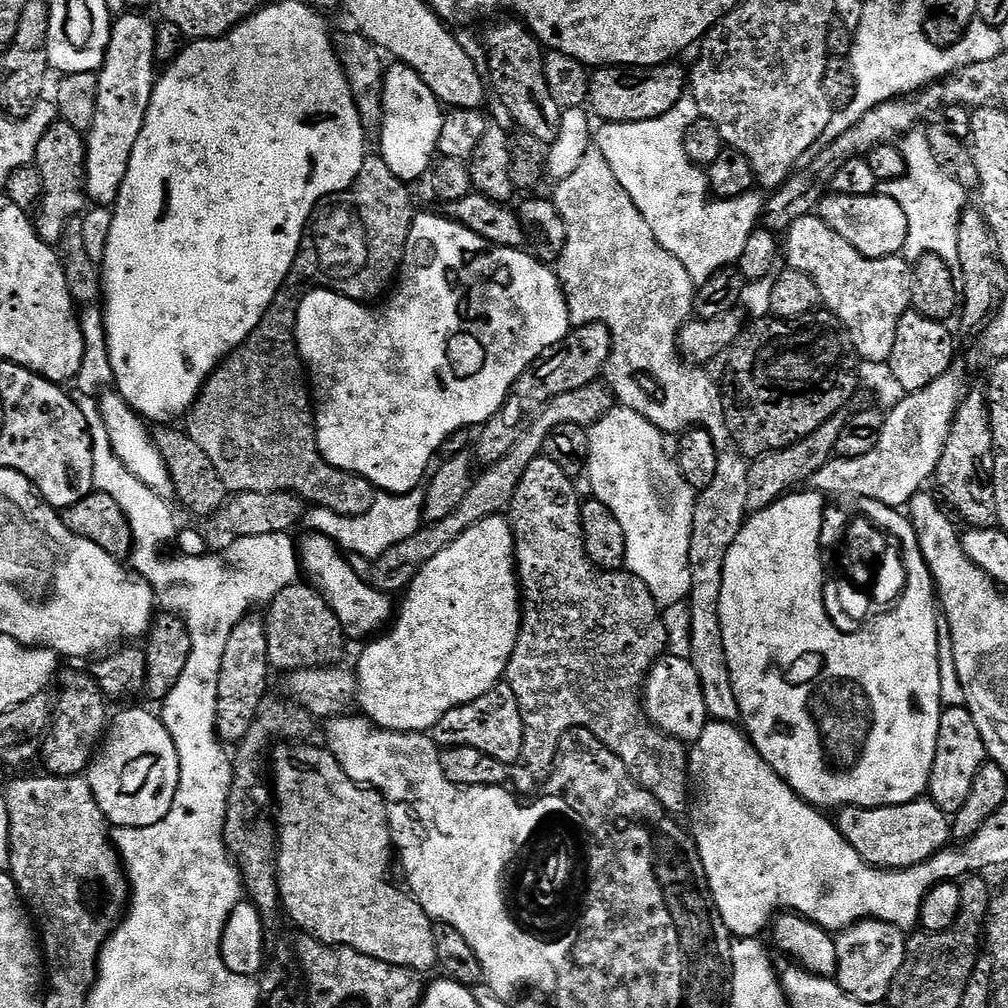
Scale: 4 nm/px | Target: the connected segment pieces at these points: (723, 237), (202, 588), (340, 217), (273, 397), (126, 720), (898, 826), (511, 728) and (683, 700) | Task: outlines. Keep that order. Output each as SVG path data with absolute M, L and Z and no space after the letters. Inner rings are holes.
M685 94L671 110L653 120L629 124L605 123L604 129L597 136L595 133L594 144L603 154L604 161L608 163L610 170L614 170L614 178L622 182L622 190L630 194L642 218L646 218L646 226L650 226L656 241L667 252L674 254L674 258L678 258L682 266L686 266L693 285L699 286L715 275L720 268L735 265L739 261L740 255L746 249L747 239L758 228L758 221L764 210L765 197L756 190L749 190L744 195L735 198L713 198L710 195L710 185L705 169L692 162L687 156L684 145L684 136L688 128L697 120L698 113L694 98L691 94Z
M287 532L262 534L251 538L235 537L229 543L231 545L226 552L229 566L220 564L219 560L210 554L201 556L180 554L178 558L162 558L160 560L152 556L143 558L138 570L151 586L159 609L169 615L179 616L186 624L190 634L190 657L183 668L182 677L171 688L172 693L218 696L218 678L220 677L222 656L225 653L226 644L230 640L230 634L249 615L248 610L252 606L269 603L286 586L299 581L301 562L297 543L293 542L292 538Z
M369 155L358 178L346 191L337 192L317 204L316 211L313 212L312 219L308 221L308 227L304 230L304 241L300 243L303 259L308 259L308 264L312 268L301 267L299 269L301 278L312 280L310 282L312 288L329 288L339 296L351 300L372 302L375 301L372 300L375 296L383 297L384 287L388 283L391 285L400 271L413 215L414 201L410 195L409 185L399 180L379 155Z
M232 356L227 357L208 377L196 403L186 416L188 436L194 438L202 450L206 450L206 458L214 462L214 470L218 470L218 478L222 478L224 487L232 494L295 492L309 505L325 508L334 514L365 516L376 501L377 489L355 472L344 472L324 461L316 445L314 404L306 380L296 380L296 376L288 380L288 376L284 376L284 384L288 384L288 388L284 388L284 384L276 384L276 368L264 368L264 364L256 364L252 372L256 372L256 376L240 384L240 380L236 380L236 360Z
M128 708L117 714L104 740L102 736L102 743L86 769L86 779L92 794L98 794L96 802L101 808L102 798L108 798L110 794L126 796L130 792L148 792L148 786L162 786L156 794L158 798L166 798L166 789L177 775L178 766L174 742L164 729L161 717L155 711L147 712L144 708Z
M931 798L908 804L888 804L885 808L839 809L841 834L867 864L875 868L903 870L926 862L950 844L950 820Z
M501 682L482 694L482 698L447 712L430 729L430 735L438 746L443 746L448 740L484 740L482 754L490 754L490 758L498 758L498 762L503 764L515 765L520 760L524 745L524 723L518 698L514 698L514 690L510 690L506 682Z
M661 655L652 665L642 689L642 703L648 719L655 727L681 742L695 742L702 738L702 730L710 723L703 698L702 683L692 661L688 658Z

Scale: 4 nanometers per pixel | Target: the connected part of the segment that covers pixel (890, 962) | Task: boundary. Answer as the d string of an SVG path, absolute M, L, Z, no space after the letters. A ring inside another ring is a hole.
M861 920L859 924L843 929L835 937L835 941L838 954L838 966L834 977L836 983L858 1002L866 1002L869 1006L883 1005L888 999L895 976L906 958L908 941L905 933L892 924L883 924L881 920Z

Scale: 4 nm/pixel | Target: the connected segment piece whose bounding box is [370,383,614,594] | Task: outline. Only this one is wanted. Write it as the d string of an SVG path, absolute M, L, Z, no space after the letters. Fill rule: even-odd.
M599 383L586 386L582 390L570 390L561 396L555 396L549 404L540 409L538 415L529 423L520 439L497 464L489 464L473 481L471 489L463 496L463 501L446 518L433 521L430 525L421 527L412 537L402 543L396 543L389 551L375 559L372 568L371 585L388 594L403 591L412 583L413 578L430 558L440 554L442 550L460 537L472 525L479 521L499 516L511 505L514 490L518 490L518 482L522 482L522 474L526 474L526 466L541 455L546 438L564 424L591 426L607 415L613 407L614 400L607 387Z

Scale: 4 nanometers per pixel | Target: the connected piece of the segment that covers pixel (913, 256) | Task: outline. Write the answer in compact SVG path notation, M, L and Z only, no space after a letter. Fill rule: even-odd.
M934 154L922 156L922 172L906 172L899 180L890 180L883 185L883 195L894 198L906 214L908 237L904 243L903 257L909 262L918 262L927 252L938 251L938 244L947 251L955 249L958 223L966 207L966 190L957 180L950 180L934 162Z

